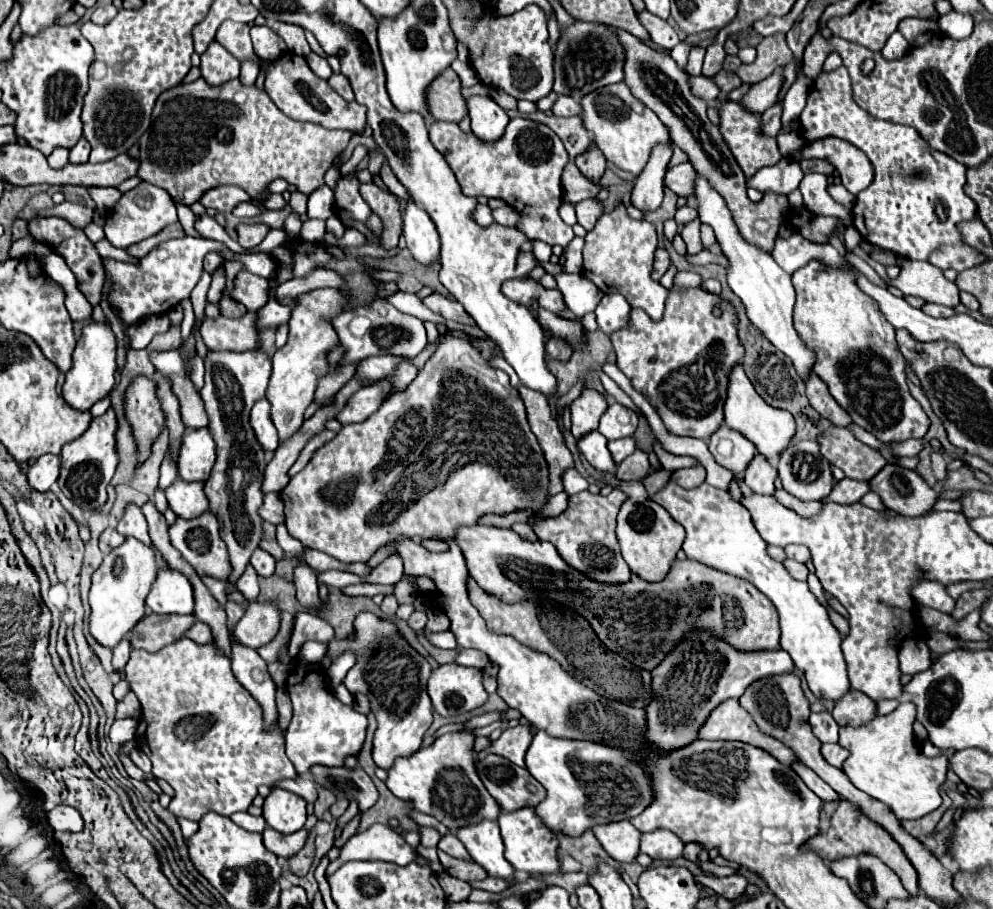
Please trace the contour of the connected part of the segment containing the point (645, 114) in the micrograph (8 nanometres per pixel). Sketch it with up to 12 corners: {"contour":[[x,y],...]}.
{"contour":[[626,83],[582,101],[606,161],[638,177],[670,129]]}

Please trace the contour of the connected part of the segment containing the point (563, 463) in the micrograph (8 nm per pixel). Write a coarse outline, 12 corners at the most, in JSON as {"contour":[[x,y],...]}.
{"contour":[[518,385],[528,423],[550,467],[550,493],[564,491],[574,469],[548,399]]}

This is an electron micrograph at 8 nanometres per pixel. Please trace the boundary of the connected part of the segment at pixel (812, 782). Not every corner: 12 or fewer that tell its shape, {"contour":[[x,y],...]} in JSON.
{"contour":[[794,761],[792,769],[822,801],[838,797],[808,765]]}

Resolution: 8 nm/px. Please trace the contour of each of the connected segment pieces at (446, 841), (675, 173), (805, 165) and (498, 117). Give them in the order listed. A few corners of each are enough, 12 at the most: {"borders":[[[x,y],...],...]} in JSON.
{"borders":[[[448,833],[438,843],[438,849],[456,859],[472,861],[454,833]],[[694,165],[672,167],[664,185],[680,197],[692,195],[696,189]],[[802,159],[804,173],[832,175],[834,167],[820,159]],[[470,97],[474,135],[494,143],[510,121],[490,97]]]}

